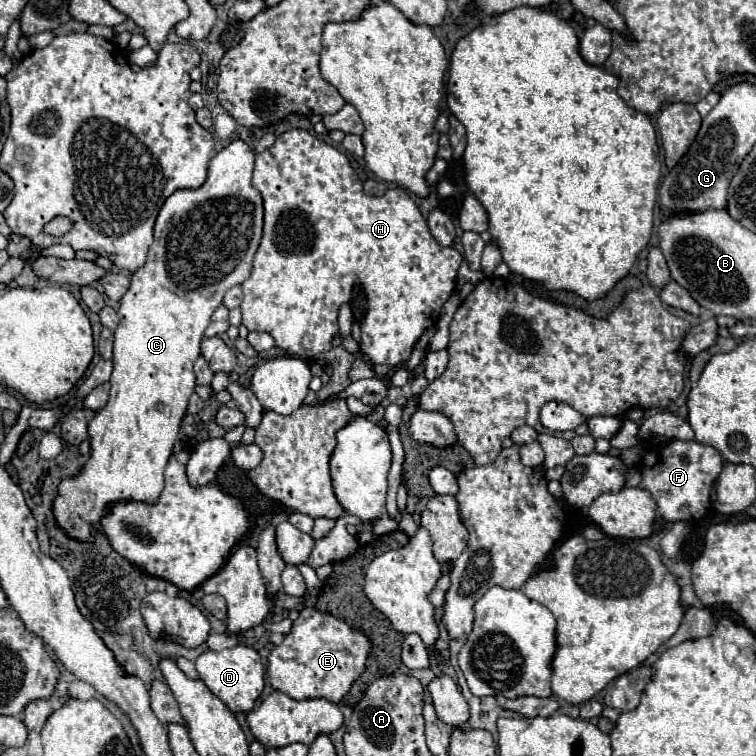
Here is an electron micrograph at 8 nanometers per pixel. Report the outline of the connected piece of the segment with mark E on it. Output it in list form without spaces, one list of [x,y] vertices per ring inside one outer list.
[[[304,608],[284,642],[270,652],[268,678],[274,690],[280,690],[294,700],[326,698],[340,702],[348,694],[352,682],[362,674],[368,652],[370,642],[362,632],[316,608]]]

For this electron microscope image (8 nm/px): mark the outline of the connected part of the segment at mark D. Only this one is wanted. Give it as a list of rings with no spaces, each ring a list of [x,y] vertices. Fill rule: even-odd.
[[[236,644],[222,652],[206,650],[196,658],[194,664],[200,674],[200,680],[204,680],[210,692],[216,694],[228,706],[228,710],[236,714],[236,712],[250,712],[256,706],[256,700],[264,690],[264,664],[254,648]]]

